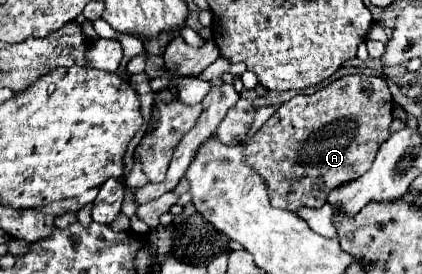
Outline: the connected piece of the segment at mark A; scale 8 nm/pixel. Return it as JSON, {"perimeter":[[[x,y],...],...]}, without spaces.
{"perimeter":[[[346,75],[314,95],[296,95],[282,103],[244,147],[244,157],[266,179],[272,205],[286,211],[322,207],[332,189],[370,169],[378,147],[390,135],[390,123],[392,95],[386,79]]]}

